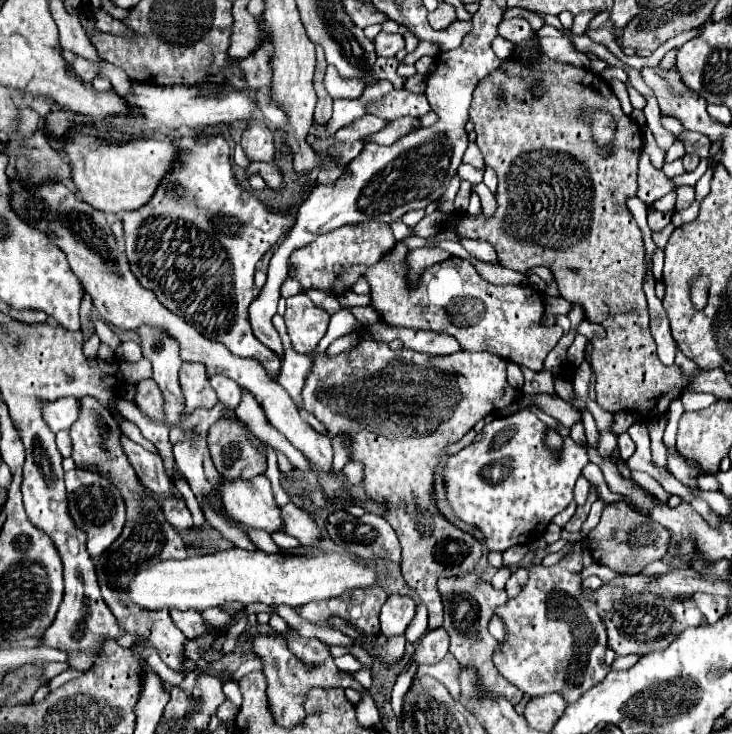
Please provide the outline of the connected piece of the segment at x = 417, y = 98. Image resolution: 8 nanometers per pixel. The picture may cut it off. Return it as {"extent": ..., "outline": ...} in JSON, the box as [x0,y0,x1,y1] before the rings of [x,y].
{"extent":[366,89,430,121],"outline":[[[402,89],[402,91],[390,91],[386,97],[368,105],[366,109],[368,109],[368,113],[372,113],[376,117],[382,117],[386,121],[394,121],[404,115],[422,117],[424,113],[430,111],[430,105],[426,103],[424,95]]]}

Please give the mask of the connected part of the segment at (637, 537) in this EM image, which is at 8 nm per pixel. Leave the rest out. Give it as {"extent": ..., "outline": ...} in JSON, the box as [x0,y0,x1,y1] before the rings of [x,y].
{"extent":[588,503,670,573],"outline":[[[626,503],[606,505],[600,523],[588,535],[590,551],[594,559],[602,565],[608,565],[618,573],[640,573],[652,561],[660,561],[670,547],[670,533],[660,523],[654,523],[638,513],[634,513]]]}

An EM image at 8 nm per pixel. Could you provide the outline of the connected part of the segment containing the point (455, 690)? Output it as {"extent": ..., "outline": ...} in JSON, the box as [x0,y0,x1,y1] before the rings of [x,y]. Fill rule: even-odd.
{"extent":[418,653,460,699],"outline":[[[450,653],[438,665],[420,665],[420,669],[418,669],[420,675],[432,675],[438,681],[442,681],[454,699],[460,699],[458,671],[460,671],[460,665],[454,659],[454,655],[450,655]]]}

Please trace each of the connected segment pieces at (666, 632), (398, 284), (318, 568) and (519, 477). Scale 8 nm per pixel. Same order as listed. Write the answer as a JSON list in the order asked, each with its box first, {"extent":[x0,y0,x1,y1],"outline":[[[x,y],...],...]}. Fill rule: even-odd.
[{"extent":[604,593,702,655],"outline":[[[654,593],[640,595],[624,595],[620,605],[614,611],[604,615],[604,625],[608,631],[608,647],[616,651],[616,655],[644,655],[652,649],[662,651],[670,645],[686,627],[694,627],[702,623],[702,613],[696,607],[686,607],[680,601],[666,601]]]},{"extent":[364,242,562,371],"outline":[[[401,242],[380,261],[370,265],[364,279],[370,285],[374,309],[382,321],[394,327],[428,329],[452,335],[466,351],[490,351],[502,359],[510,359],[532,371],[542,371],[544,359],[562,337],[558,325],[544,325],[542,295],[530,285],[494,285],[486,281],[468,259],[450,257],[428,267],[416,287],[408,281],[406,255],[410,251]]]},{"extent":[128,547,376,611],"outline":[[[238,547],[216,551],[208,555],[186,557],[182,561],[168,559],[148,569],[138,571],[128,593],[136,607],[146,611],[178,609],[178,611],[204,611],[208,607],[220,607],[226,603],[266,603],[266,605],[288,605],[300,607],[310,601],[322,601],[338,597],[356,587],[376,585],[376,571],[372,565],[362,567],[346,555],[330,553],[318,557],[296,557],[296,555],[268,555],[264,551],[244,551]]]},{"extent":[444,409,588,551],"outline":[[[528,409],[498,417],[484,425],[482,433],[468,447],[444,463],[446,501],[458,519],[482,531],[488,551],[506,551],[512,545],[538,541],[552,517],[574,499],[574,483],[588,463],[586,449],[566,437],[562,459],[556,461],[542,445],[544,429],[546,425],[532,417]]]}]

